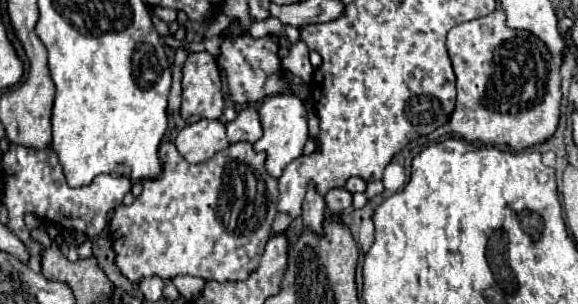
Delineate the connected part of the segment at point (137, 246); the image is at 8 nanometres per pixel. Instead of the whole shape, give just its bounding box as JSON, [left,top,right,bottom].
[110,141,278,283]

